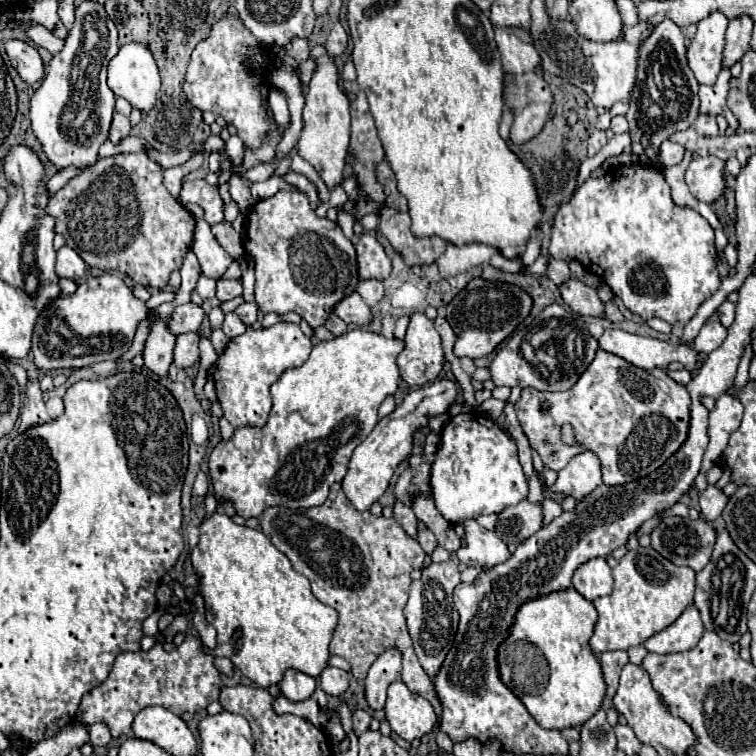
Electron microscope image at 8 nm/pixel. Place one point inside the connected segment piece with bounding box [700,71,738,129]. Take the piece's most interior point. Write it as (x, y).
(712, 99)

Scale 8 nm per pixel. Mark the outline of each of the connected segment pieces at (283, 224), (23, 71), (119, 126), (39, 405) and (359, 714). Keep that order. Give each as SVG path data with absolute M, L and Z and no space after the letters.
M278 191L276 195L254 205L252 217L246 219L246 241L244 251L248 261L254 267L256 275L256 305L262 313L290 313L296 311L302 319L308 321L310 327L320 327L326 323L328 315L334 307L350 293L356 291L358 285L358 263L356 249L350 239L342 235L338 223L316 217L310 207L310 201L304 193L296 191Z
M6 41L6 53L22 81L32 85L44 77L44 63L34 45L26 41Z
M114 113L108 139L110 139L114 145L118 145L118 143L124 141L128 135L130 135L130 121L128 121L124 115Z
M30 381L26 385L26 401L20 409L20 425L18 425L18 433L26 431L26 427L36 427L36 425L42 425L42 423L48 423L52 421L46 407L44 407L44 401L42 401L42 391L38 387L38 381Z
M356 711L354 713L354 733L356 733L356 737L360 737L368 727L370 727L370 721L372 721L372 717L370 717L370 713L368 711Z

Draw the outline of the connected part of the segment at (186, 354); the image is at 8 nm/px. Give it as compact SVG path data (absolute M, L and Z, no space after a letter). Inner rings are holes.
M184 333L176 337L176 347L174 347L174 363L180 369L188 369L192 367L198 357L200 357L200 349L198 349L198 333Z

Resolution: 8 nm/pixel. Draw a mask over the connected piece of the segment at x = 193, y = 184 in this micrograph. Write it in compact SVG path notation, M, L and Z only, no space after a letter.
M204 179L184 181L180 189L182 203L198 203L204 209L204 219L214 225L224 221L224 207L216 185L208 185Z

